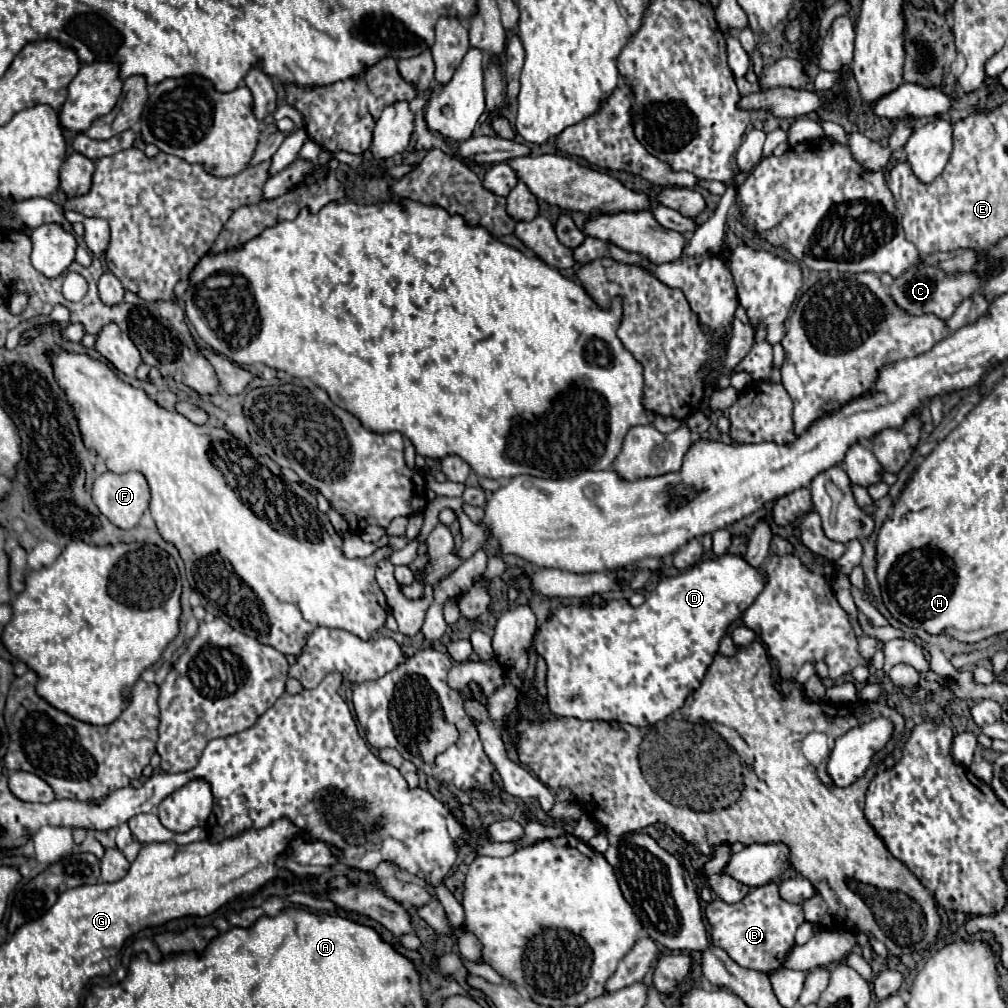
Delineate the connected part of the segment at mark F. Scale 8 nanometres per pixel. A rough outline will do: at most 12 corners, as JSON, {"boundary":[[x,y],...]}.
{"boundary":[[103,473],[93,503],[133,529],[149,505],[141,473]]}

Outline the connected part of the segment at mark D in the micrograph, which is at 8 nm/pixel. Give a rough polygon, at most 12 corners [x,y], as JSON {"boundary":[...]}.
{"boundary":[[733,553],[537,633],[555,717],[663,721],[767,583]]}

